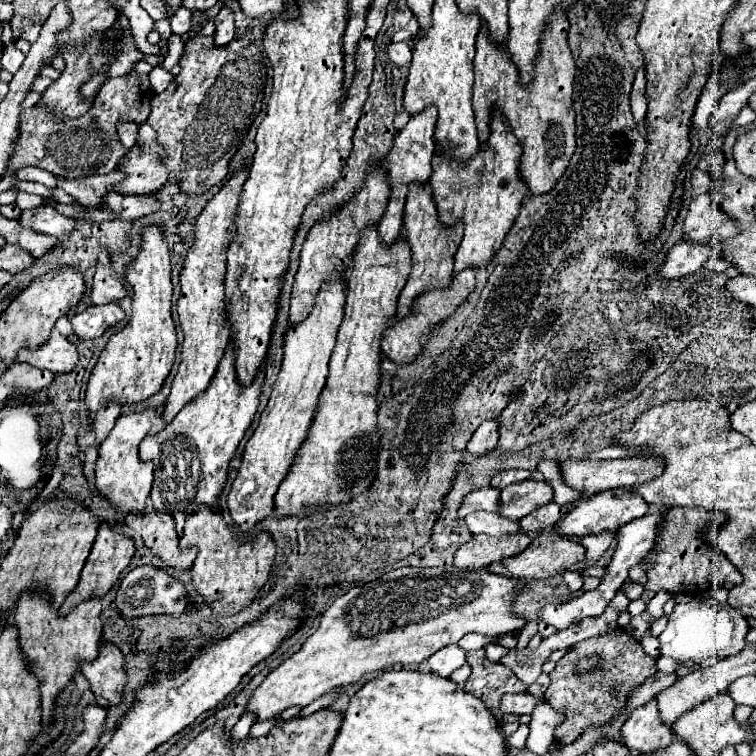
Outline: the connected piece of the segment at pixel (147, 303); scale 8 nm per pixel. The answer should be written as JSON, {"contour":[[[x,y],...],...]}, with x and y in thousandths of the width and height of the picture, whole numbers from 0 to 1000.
{"contour":[[[194,298],[187,306],[187,329],[181,340],[165,356],[165,372],[173,377],[173,422],[171,427],[147,443],[144,454],[134,464],[134,472],[118,499],[112,533],[120,552],[136,530],[155,530],[157,536],[173,536],[202,522],[226,491],[234,459],[231,430],[226,419],[226,337],[224,324],[210,298]]]}

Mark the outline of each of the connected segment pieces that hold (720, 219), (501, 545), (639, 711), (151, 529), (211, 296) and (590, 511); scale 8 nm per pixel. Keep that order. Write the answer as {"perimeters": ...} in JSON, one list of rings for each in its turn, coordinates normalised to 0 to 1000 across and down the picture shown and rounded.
{"perimeters":[[[[930,255],[914,266],[914,274],[903,292],[903,319],[933,321],[948,306],[956,306],[956,316],[964,316],[975,308],[975,298],[951,279],[951,269],[943,258]]],[[[681,705],[681,708],[628,708],[620,718],[610,721],[602,731],[599,747],[607,753],[618,750],[644,750],[647,745],[663,742],[668,737],[689,731],[702,718],[700,705]]],[[[866,927],[843,935],[816,975],[837,999],[864,996],[882,988],[890,980],[888,964],[872,956],[872,940],[866,938]]],[[[202,679],[202,681],[168,681],[165,692],[184,702],[192,721],[208,731],[218,747],[245,753],[253,750],[261,734],[261,724],[237,724],[237,710],[231,702],[231,687],[224,679]]],[[[321,221],[306,231],[306,237],[295,245],[290,258],[284,258],[266,284],[255,295],[255,327],[245,337],[245,348],[237,364],[239,374],[239,390],[234,398],[234,414],[237,427],[242,433],[242,456],[239,456],[239,483],[229,501],[224,528],[218,533],[216,552],[221,557],[229,557],[229,552],[237,546],[237,541],[253,530],[258,522],[274,515],[290,475],[295,472],[298,456],[306,443],[303,422],[300,422],[300,390],[298,390],[298,361],[300,361],[300,327],[308,319],[311,298],[311,274],[316,269],[316,253],[329,231],[329,224]]],[[[813,647],[813,649],[800,649],[792,655],[784,655],[782,663],[779,660],[769,660],[766,668],[753,676],[742,689],[734,692],[731,705],[739,710],[776,710],[776,708],[795,708],[795,705],[811,705],[816,702],[816,697],[851,684],[858,676],[858,668],[840,652],[824,649],[824,647]]]]}

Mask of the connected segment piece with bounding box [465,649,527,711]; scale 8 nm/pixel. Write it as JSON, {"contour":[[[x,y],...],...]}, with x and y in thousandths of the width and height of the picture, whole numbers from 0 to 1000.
{"contour":[[[642,858],[620,861],[618,877],[623,880],[623,893],[615,901],[615,914],[636,925],[649,940],[660,935],[660,925],[668,917],[692,917],[697,906],[684,898],[684,893],[665,877],[649,877],[642,869]]]}

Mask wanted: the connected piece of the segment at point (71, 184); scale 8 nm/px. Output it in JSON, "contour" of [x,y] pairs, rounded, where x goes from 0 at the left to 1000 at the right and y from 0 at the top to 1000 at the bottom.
{"contour":[[[73,231],[75,237],[75,247],[89,253],[94,261],[99,261],[99,266],[110,274],[131,274],[131,263],[136,263],[136,258],[142,258],[152,242],[152,237],[157,237],[157,231],[115,231],[107,237],[89,237],[81,231]]]}

